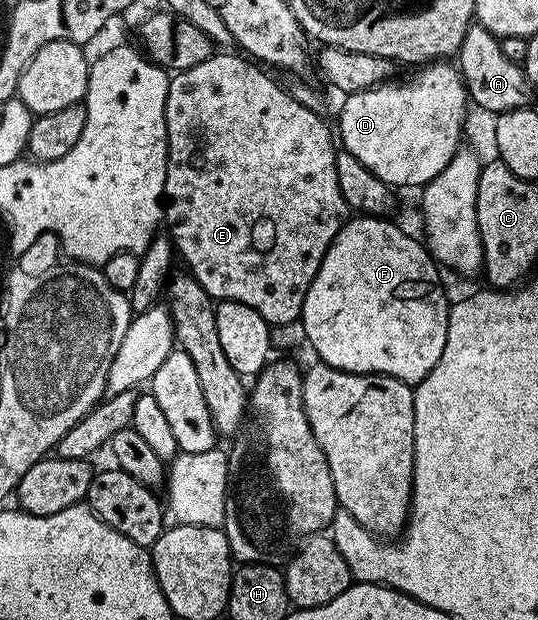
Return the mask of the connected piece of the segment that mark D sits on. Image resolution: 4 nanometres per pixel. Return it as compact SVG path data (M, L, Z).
M438 61L422 66L413 75L413 79L409 79L406 83L397 83L398 81L386 81L378 83L376 87L368 87L366 91L357 91L354 95L348 96L341 107L341 135L339 131L340 146L347 153L351 153L351 157L355 157L355 161L359 161L367 169L371 169L371 173L375 173L375 177L379 177L390 187L400 189L400 187L416 187L421 189L425 187L433 178L438 177L443 169L447 169L448 162L463 143L463 132L465 130L465 117L467 110L467 92L465 82L461 79L461 72L452 62Z

